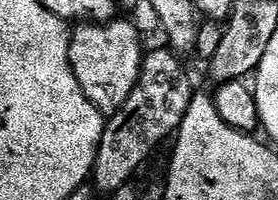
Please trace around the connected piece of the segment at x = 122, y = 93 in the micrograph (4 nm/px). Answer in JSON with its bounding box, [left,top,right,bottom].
[69,19,145,115]

